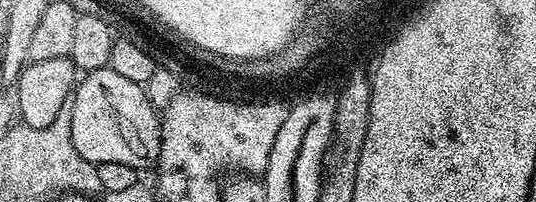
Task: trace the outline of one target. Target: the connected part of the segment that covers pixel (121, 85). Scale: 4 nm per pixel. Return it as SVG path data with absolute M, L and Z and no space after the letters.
M110 66L86 73L76 83L72 95L72 138L82 158L95 165L121 162L143 170L147 160L158 161L161 150L160 113L151 104L147 89L137 82L129 82Z

